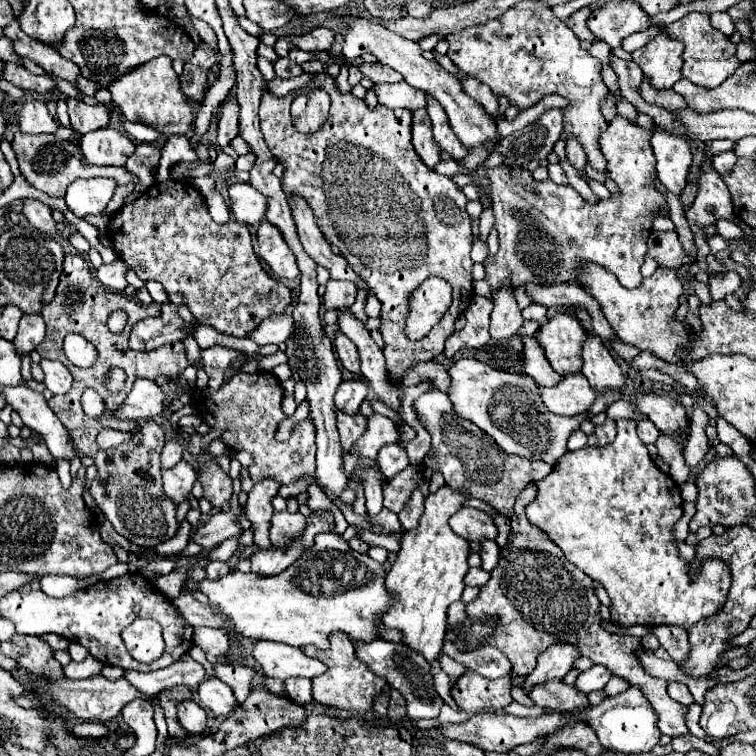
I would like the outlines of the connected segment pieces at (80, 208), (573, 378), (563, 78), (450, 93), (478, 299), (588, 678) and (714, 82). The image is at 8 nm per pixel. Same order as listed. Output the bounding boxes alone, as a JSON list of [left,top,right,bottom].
[[65,179,115,217],[539,373,597,417],[447,1,609,173],[343,17,497,147],[443,295,493,359],[573,665,611,695],[669,13,741,87]]

